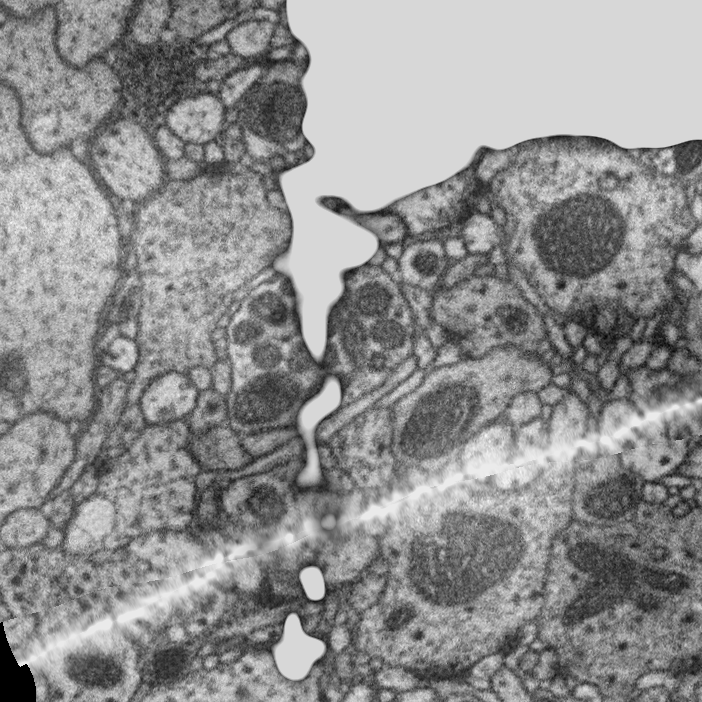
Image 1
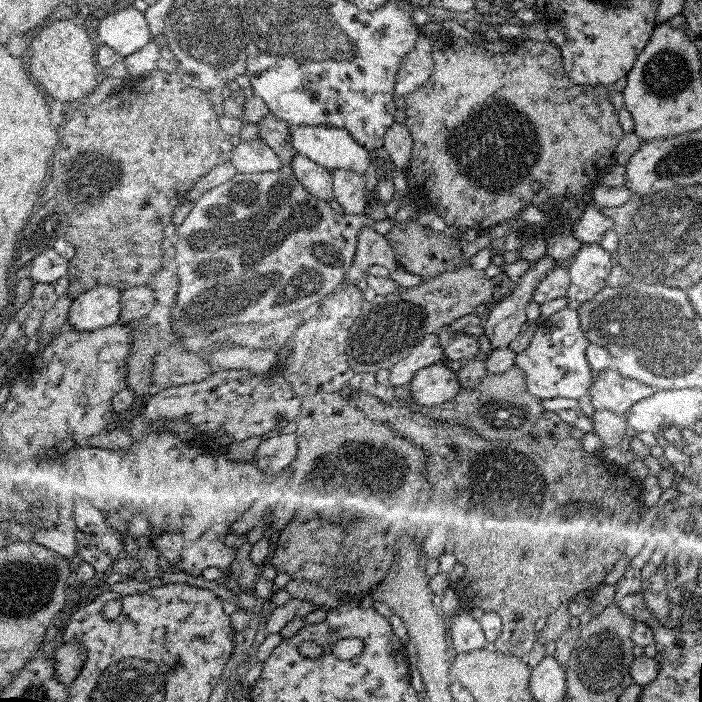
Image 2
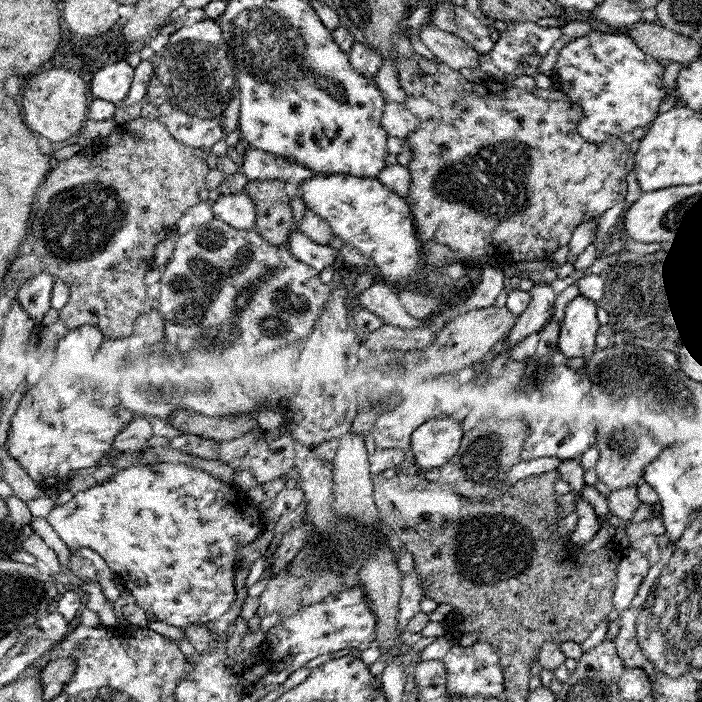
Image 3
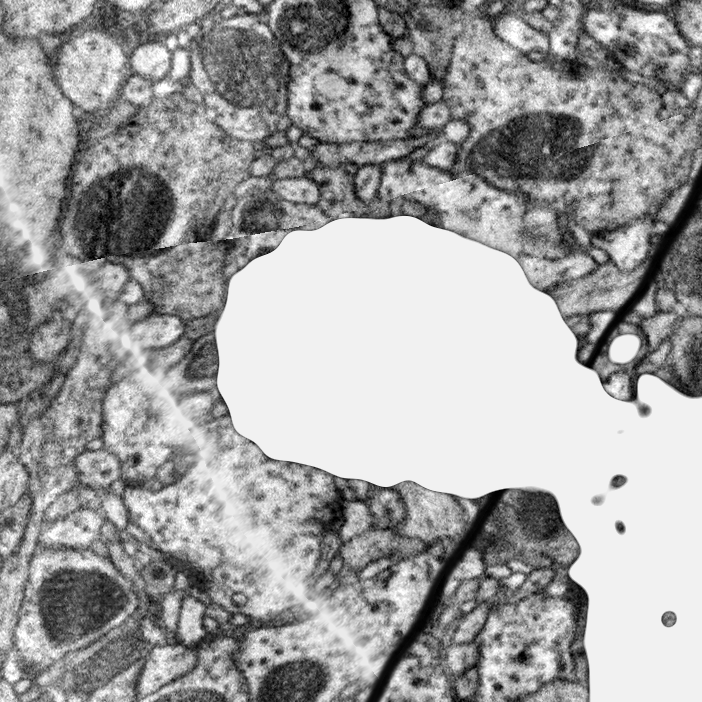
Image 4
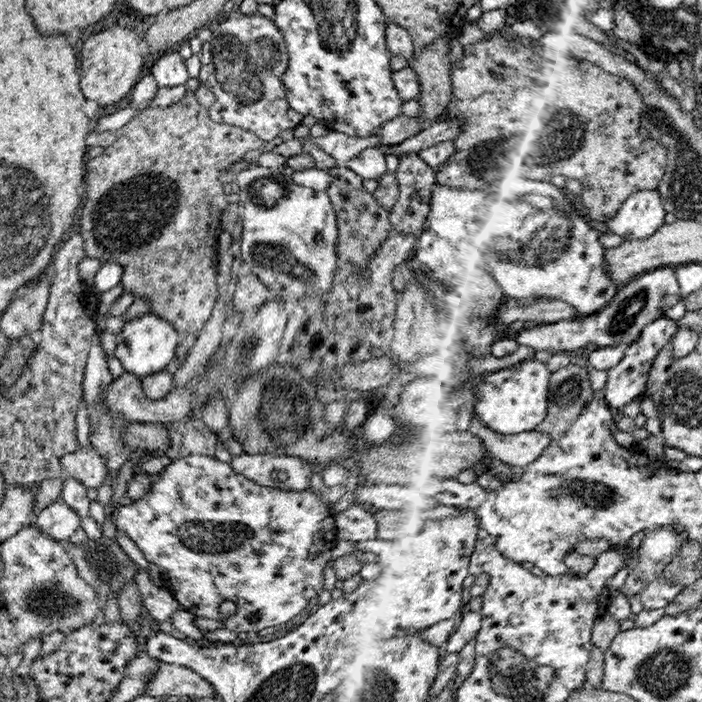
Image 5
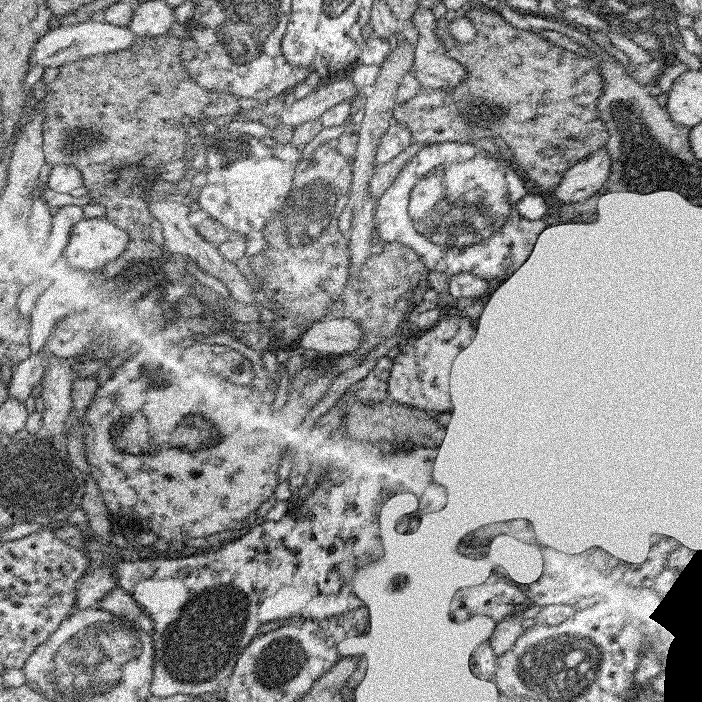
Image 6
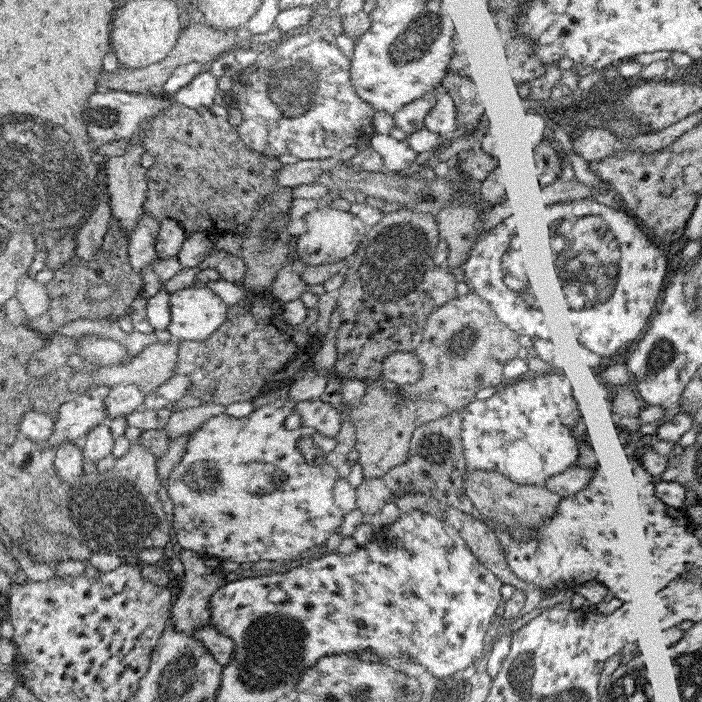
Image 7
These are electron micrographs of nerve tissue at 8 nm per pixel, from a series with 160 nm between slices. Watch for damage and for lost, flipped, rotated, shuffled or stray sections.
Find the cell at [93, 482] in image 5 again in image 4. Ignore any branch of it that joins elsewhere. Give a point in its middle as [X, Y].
[95, 469]

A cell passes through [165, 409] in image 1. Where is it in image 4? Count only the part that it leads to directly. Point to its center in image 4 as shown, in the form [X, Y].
[159, 331]

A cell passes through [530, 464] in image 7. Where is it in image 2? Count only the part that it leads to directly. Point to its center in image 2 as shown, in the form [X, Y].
[436, 385]

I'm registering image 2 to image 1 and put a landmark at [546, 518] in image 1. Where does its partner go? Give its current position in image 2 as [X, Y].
[443, 434]

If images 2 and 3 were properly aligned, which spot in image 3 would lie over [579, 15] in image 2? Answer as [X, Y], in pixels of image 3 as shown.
[592, 78]

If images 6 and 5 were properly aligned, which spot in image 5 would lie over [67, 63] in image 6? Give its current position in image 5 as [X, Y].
[111, 137]

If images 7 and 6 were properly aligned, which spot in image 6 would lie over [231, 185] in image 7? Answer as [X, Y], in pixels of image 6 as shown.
[156, 122]

